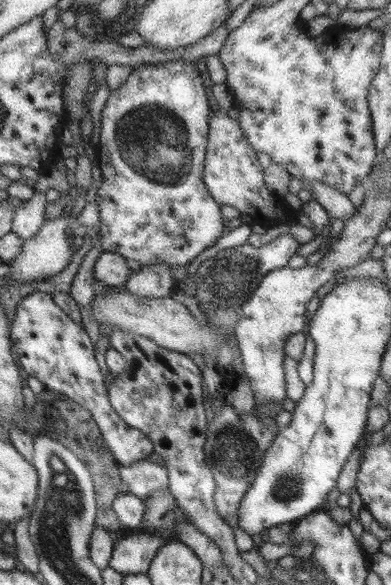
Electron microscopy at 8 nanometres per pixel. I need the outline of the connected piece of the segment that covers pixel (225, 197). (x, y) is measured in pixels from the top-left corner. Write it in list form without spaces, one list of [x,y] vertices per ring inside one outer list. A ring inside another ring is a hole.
[[[220,108],[209,115],[207,143],[203,164],[203,181],[210,196],[219,205],[230,205],[237,208],[240,214],[253,218],[252,224],[272,227],[278,224],[296,222],[296,215],[287,208],[284,199],[280,199],[265,187],[264,169],[256,159],[256,152],[246,142],[238,123],[226,115]]]

